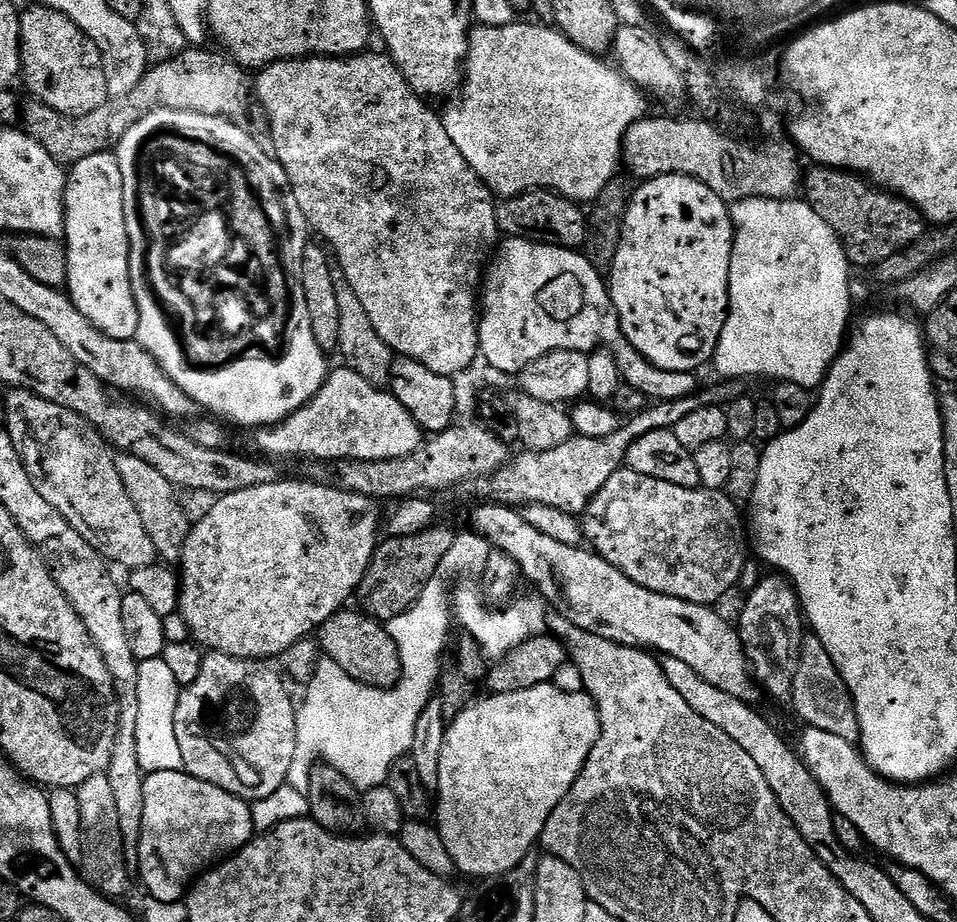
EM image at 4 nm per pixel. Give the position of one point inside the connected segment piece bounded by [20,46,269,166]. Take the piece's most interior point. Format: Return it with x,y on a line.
203,82

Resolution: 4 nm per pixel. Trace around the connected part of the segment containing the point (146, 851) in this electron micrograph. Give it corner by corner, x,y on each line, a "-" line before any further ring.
162,770
147,773
144,777
144,797
146,810
142,813
138,871
148,887
147,895
158,902
183,901
201,873
211,869
229,853
239,852
253,839
252,804
218,786
210,786
210,782
202,782
185,771

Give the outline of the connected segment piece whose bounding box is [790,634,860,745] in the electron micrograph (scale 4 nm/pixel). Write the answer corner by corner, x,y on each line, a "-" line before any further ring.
814,634
805,635
804,647
798,656
796,676
792,679
790,700
796,703
796,712
805,721
807,727
826,730
826,734
838,734
838,738
846,738
846,742
854,745
860,743
860,727
858,714
854,710
854,702
846,682
842,682
842,674
838,666
826,654
826,646

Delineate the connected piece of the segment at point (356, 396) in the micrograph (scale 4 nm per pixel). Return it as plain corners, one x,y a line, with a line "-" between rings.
347,366
333,367
324,378
324,385
314,394
314,398
290,414
281,424
270,424
255,433
256,448
265,457
276,460
398,460
412,456
420,449
426,436
410,418
406,406
392,396
391,391
366,382
362,374

